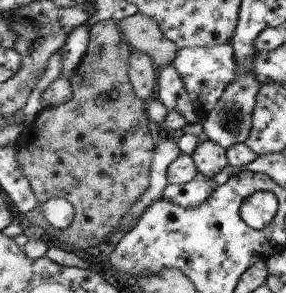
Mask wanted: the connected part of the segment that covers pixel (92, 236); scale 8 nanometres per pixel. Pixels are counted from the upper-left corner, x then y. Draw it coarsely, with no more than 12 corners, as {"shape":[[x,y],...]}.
{"shape":[[120,25],[90,27],[72,98],[16,140],[68,250],[111,241],[150,186],[146,103]]}

